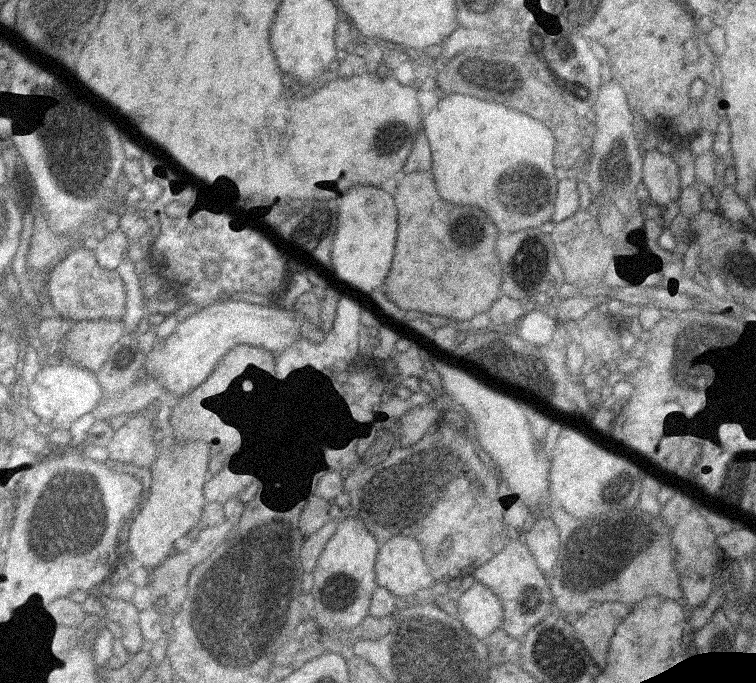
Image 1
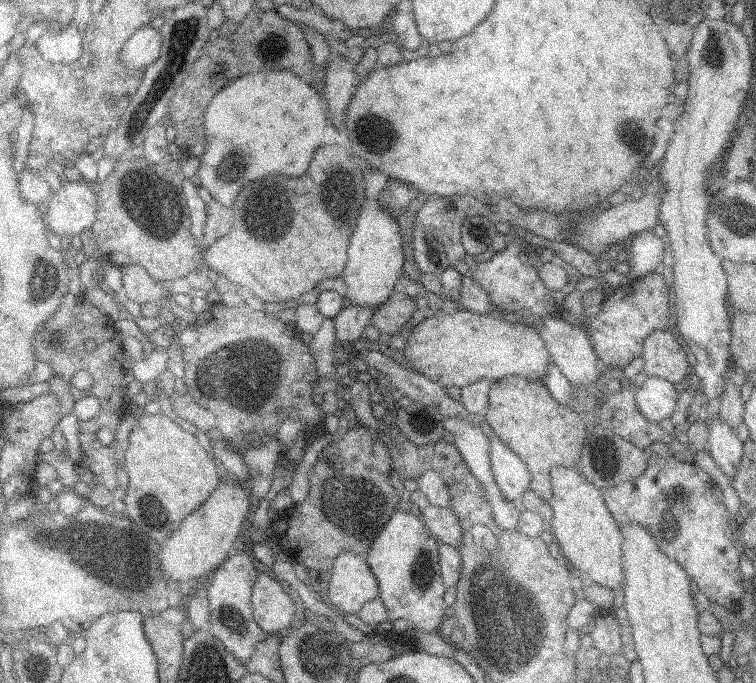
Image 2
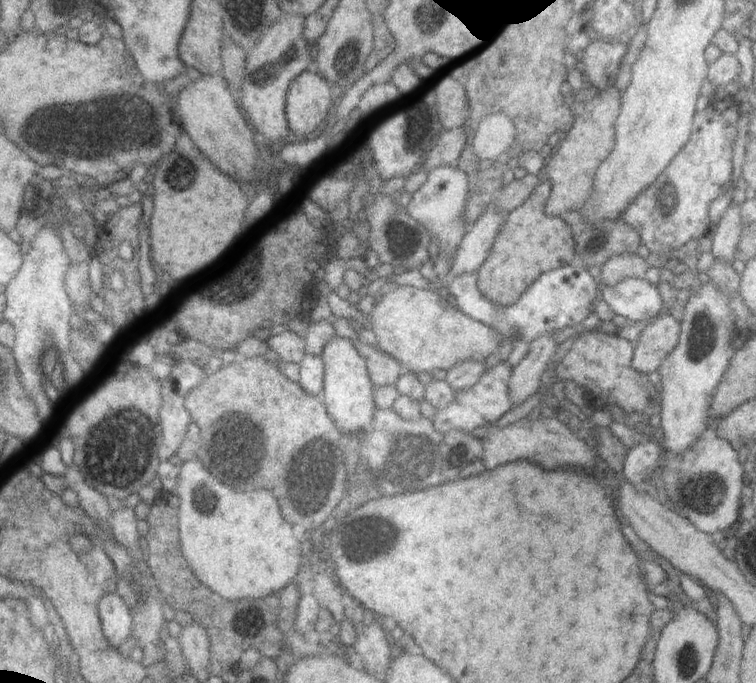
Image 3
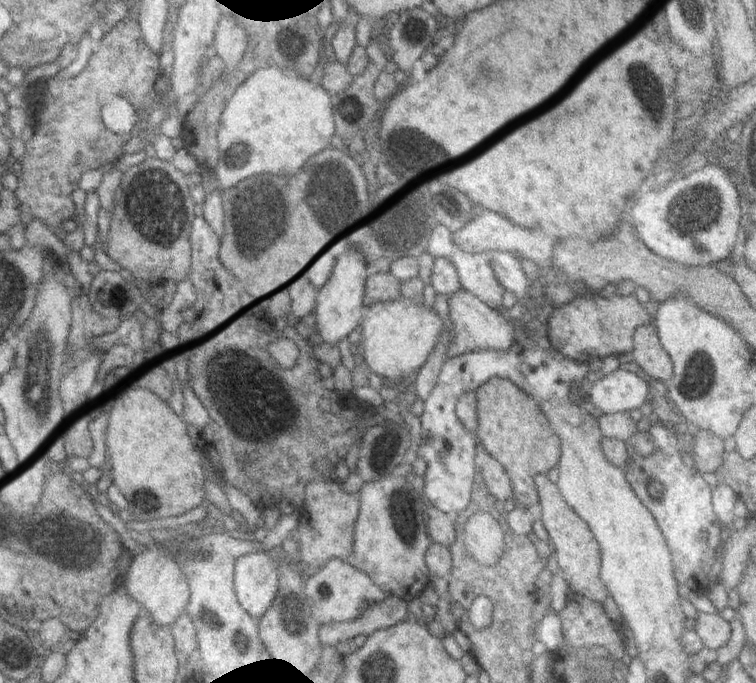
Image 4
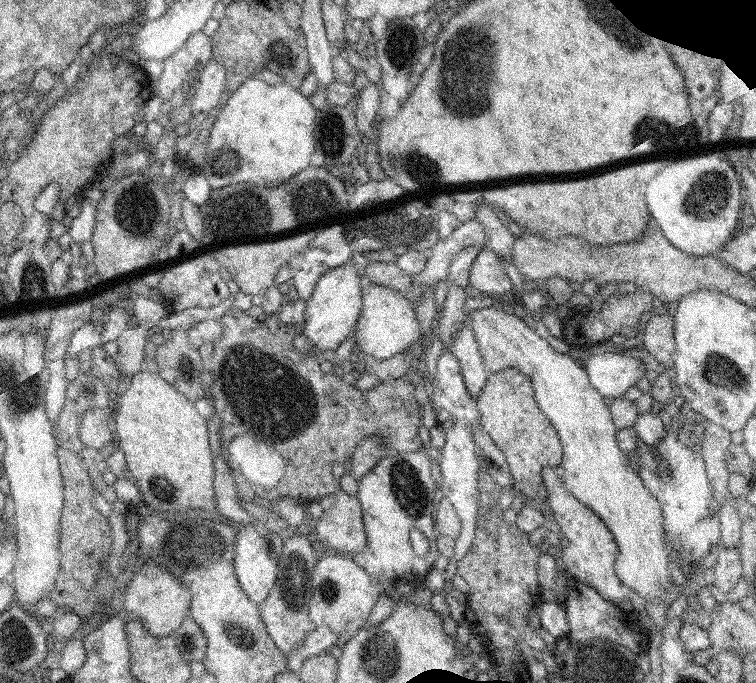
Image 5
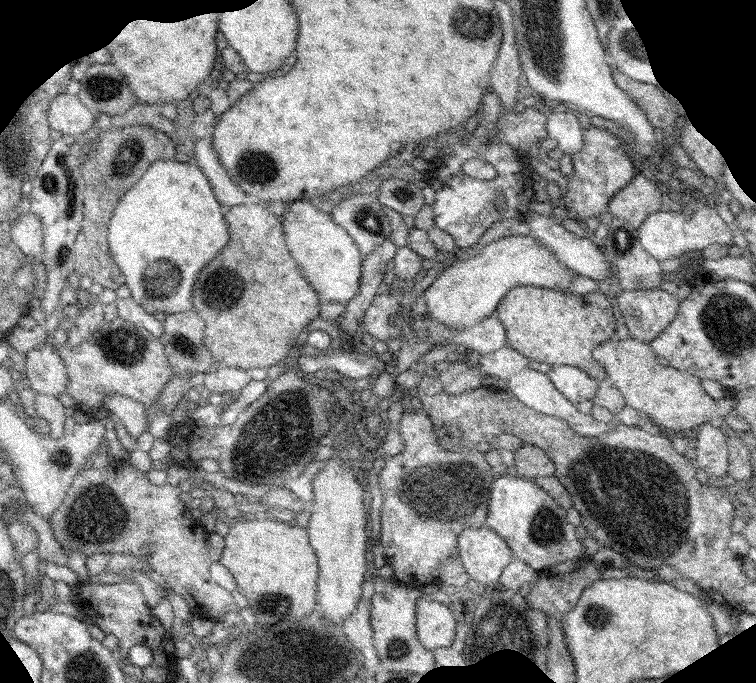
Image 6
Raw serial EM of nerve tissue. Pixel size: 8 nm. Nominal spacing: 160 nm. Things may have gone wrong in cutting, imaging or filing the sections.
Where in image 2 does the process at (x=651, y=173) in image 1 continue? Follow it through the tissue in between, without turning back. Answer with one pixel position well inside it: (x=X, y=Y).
(x=73, y=208)

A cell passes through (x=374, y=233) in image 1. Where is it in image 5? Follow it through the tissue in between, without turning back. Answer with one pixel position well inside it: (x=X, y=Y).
(x=330, y=316)

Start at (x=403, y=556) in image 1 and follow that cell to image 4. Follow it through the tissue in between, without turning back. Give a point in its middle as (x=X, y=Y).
(x=338, y=592)

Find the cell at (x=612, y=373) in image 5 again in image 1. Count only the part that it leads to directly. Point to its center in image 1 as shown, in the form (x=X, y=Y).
(x=59, y=395)

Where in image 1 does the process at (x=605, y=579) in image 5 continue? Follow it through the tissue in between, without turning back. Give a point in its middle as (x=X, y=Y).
(x=175, y=506)

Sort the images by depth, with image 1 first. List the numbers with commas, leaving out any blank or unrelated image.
1, 6, 2, 3, 4, 5

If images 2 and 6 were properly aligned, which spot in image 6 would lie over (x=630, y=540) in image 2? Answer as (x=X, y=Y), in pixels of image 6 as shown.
(x=697, y=376)

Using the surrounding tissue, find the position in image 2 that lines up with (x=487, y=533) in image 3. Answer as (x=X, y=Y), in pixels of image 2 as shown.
(x=509, y=154)

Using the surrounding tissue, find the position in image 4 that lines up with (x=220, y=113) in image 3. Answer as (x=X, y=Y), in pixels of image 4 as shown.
(x=180, y=570)

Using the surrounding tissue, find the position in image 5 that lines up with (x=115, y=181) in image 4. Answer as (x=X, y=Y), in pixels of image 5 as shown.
(x=100, y=190)

